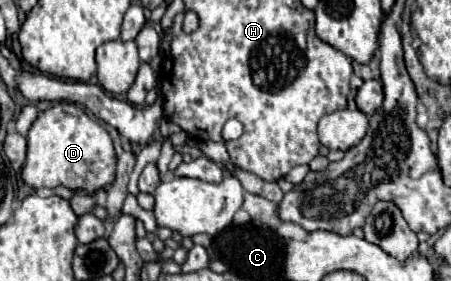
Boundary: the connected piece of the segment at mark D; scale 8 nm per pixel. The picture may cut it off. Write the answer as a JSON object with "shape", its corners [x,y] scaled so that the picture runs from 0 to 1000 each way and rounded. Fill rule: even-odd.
{"shape":[[[133,363],[84,406],[62,470],[62,548],[49,598],[49,641],[71,669],[182,669],[208,690],[253,641],[257,548],[244,477],[204,427],[186,384],[160,363]]]}

